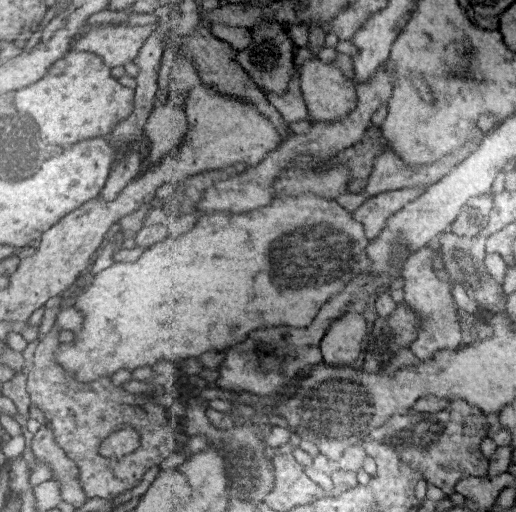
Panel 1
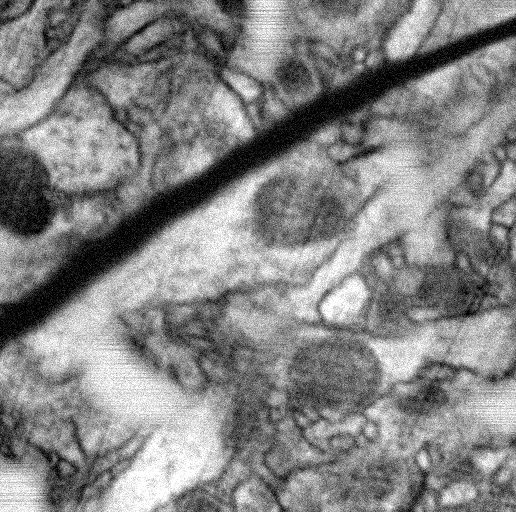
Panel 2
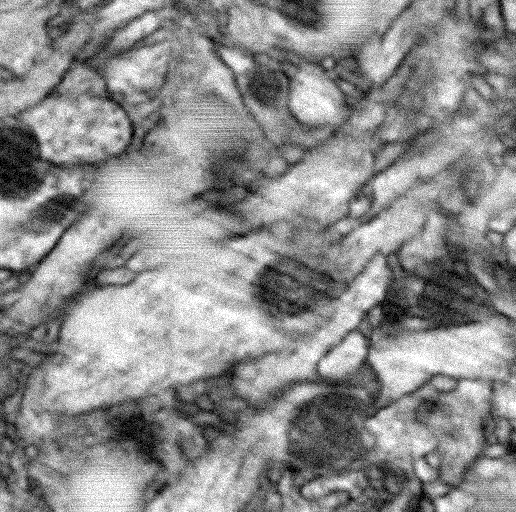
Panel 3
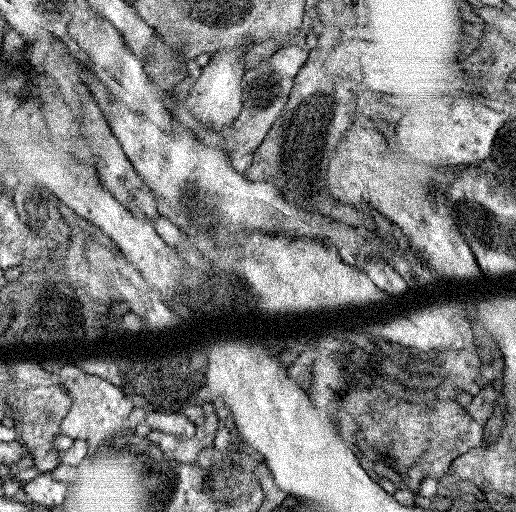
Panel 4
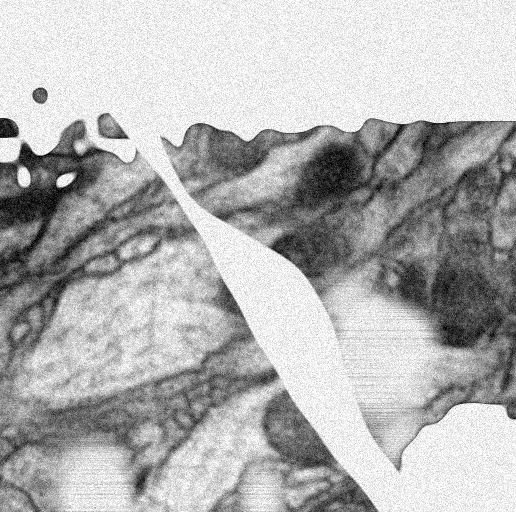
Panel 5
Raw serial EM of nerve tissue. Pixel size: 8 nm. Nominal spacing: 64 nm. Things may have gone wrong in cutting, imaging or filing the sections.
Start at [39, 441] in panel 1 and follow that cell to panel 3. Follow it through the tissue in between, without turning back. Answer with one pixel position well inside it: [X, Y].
[61, 501]

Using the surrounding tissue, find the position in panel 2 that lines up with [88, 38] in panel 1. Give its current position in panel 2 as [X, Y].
[88, 75]

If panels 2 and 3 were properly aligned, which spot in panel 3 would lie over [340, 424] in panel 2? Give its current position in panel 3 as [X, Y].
[337, 481]

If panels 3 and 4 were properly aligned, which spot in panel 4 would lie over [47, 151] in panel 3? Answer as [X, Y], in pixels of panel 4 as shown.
[482, 152]

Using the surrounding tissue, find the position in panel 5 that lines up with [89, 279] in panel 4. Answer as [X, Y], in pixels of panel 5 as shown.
[429, 253]

